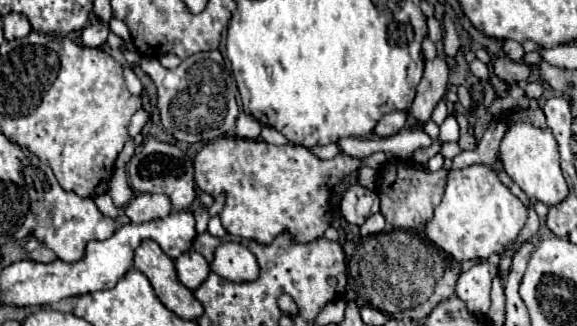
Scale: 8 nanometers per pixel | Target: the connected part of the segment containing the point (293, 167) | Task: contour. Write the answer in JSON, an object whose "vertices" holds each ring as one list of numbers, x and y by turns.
{"vertices":[[221,136,219,140,213,140,205,144,197,156,195,156,195,184,201,192,211,194,213,198,219,198,225,194,225,206,219,214,223,228,241,238,253,238,261,244,271,244,279,234,289,232,293,242,305,244,313,242,323,236,323,232,329,228,331,214,329,214,329,198,334,188,353,170,361,166,361,160,337,154,331,160,319,160,315,158,305,146,273,146,259,140,245,140,245,138,229,138]]}

